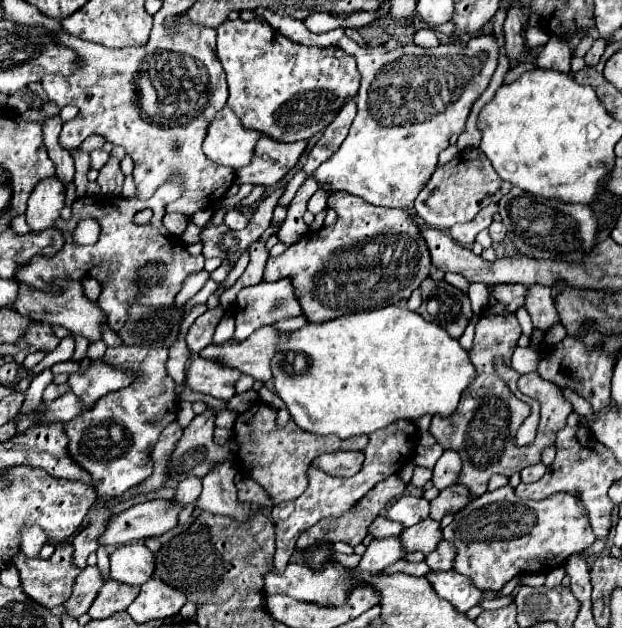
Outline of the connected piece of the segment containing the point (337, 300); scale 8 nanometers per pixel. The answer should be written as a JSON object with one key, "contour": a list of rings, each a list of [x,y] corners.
{"contour":[[[335,191],[329,197],[329,207],[337,211],[337,221],[331,227],[321,227],[319,231],[307,233],[299,243],[287,247],[279,257],[269,257],[263,273],[263,281],[291,281],[307,321],[321,323],[349,313],[397,305],[399,301],[407,301],[409,295],[419,289],[423,279],[431,275],[427,243],[421,237],[419,223],[407,211],[375,207],[347,191]]]}

